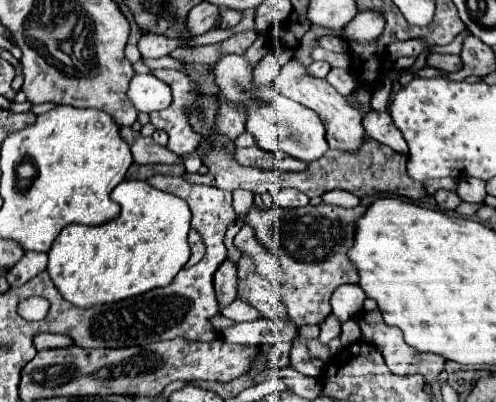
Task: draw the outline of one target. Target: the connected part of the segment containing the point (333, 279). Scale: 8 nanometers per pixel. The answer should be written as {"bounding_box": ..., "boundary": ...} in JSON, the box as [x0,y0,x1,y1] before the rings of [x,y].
{"bounding_box":[245,202,365,326],"boundary":[[[321,202],[319,206],[301,206],[293,208],[293,220],[283,218],[283,208],[275,206],[271,210],[261,210],[253,206],[245,220],[255,230],[255,238],[277,258],[279,272],[274,276],[275,284],[281,284],[281,302],[287,308],[291,322],[297,326],[303,324],[321,324],[331,310],[331,294],[341,284],[357,284],[359,274],[347,252],[353,246],[355,222],[365,214],[365,206],[357,208],[339,208]]]}

